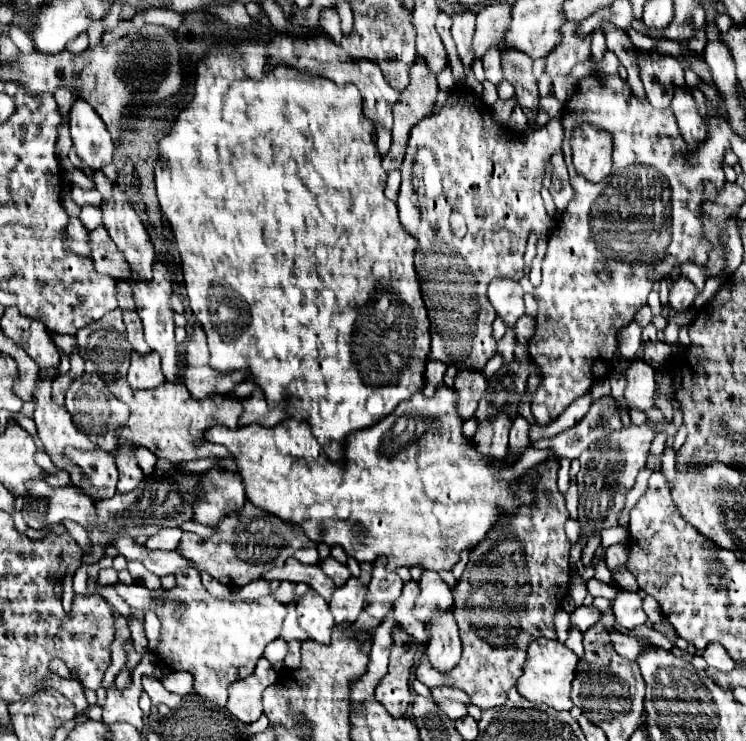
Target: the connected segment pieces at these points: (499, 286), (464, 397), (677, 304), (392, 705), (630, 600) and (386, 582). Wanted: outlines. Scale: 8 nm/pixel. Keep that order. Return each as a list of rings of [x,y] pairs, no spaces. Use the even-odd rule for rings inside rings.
[[[499,276],[489,282],[487,296],[497,310],[497,314],[503,318],[505,324],[515,324],[517,318],[525,312],[523,308],[523,288],[519,286],[517,280]]]
[[[459,370],[455,378],[455,388],[457,388],[457,408],[461,412],[461,418],[467,420],[473,416],[481,396],[487,390],[487,378],[479,370]]]
[[[679,276],[673,282],[673,288],[669,290],[669,302],[675,310],[687,310],[689,306],[693,306],[695,296],[697,296],[697,286],[683,276]]]
[[[393,658],[389,672],[375,688],[375,700],[381,702],[391,716],[405,716],[411,704],[411,688],[409,688],[411,666],[403,666],[401,660]]]
[[[619,592],[619,596],[613,600],[613,614],[617,624],[629,630],[645,624],[647,620],[641,608],[641,596],[637,592]]]
[[[385,556],[377,558],[373,562],[373,578],[367,586],[365,610],[377,620],[385,620],[391,604],[399,598],[401,588],[403,580],[399,578],[399,574],[387,572],[387,558]]]

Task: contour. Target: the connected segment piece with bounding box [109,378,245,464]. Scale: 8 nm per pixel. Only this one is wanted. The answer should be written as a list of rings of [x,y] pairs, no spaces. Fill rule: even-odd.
[[[119,378],[109,384],[109,390],[121,402],[127,402],[131,408],[129,420],[125,426],[119,428],[119,438],[135,442],[139,446],[149,448],[155,456],[167,458],[169,462],[189,462],[197,458],[231,457],[230,452],[221,444],[211,444],[203,438],[203,434],[213,428],[215,424],[223,426],[239,426],[239,416],[243,412],[245,398],[229,398],[229,396],[211,396],[197,400],[193,398],[185,384],[181,382],[163,382],[151,390],[133,390],[127,380]],[[223,450],[223,452],[221,452]]]

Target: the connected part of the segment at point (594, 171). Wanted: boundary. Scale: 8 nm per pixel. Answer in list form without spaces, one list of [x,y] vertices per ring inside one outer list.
[[[591,124],[573,130],[573,166],[589,182],[601,182],[611,172],[611,136]]]

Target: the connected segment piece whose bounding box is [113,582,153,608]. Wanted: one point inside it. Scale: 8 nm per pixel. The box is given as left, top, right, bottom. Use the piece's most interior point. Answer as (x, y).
(139, 595)

